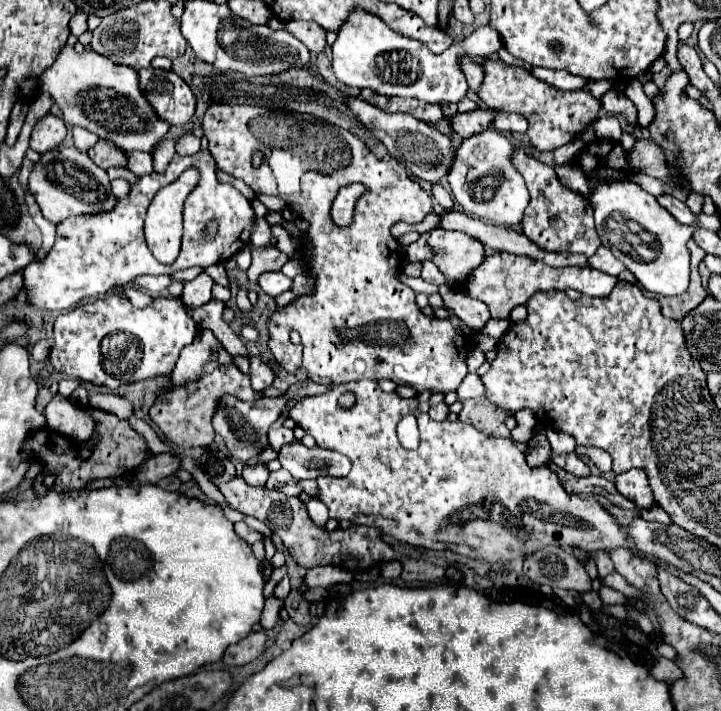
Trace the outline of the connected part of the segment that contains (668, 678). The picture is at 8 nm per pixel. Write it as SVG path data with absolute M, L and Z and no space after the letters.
M658 658L656 664L650 668L650 676L670 684L670 682L682 678L682 672L680 672L680 668L678 668L672 660L668 660L668 658Z

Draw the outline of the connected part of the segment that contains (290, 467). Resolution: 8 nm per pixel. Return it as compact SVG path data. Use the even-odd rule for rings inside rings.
M288 442L278 450L278 460L296 480L334 476L342 478L350 472L350 460L328 448L306 448L302 442Z

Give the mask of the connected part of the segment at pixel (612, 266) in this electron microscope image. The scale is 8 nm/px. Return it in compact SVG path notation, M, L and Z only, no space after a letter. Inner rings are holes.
M600 246L600 248L598 248L598 252L596 252L594 256L590 256L590 258L588 258L588 264L590 264L592 268L602 270L602 272L612 274L612 276L618 276L620 272L624 272L624 270L626 270L626 266L622 266L606 246Z

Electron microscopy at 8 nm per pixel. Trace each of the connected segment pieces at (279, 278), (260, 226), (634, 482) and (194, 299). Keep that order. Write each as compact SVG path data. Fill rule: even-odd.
M266 272L266 274L260 276L258 284L260 284L260 288L262 288L268 296L276 298L276 296L280 296L282 292L290 290L292 280L290 280L288 276L284 276L282 272Z
M256 218L252 232L250 232L250 244L254 248L266 248L266 246L270 246L270 240L272 240L270 224L264 218Z
M628 470L620 476L616 476L614 484L616 484L616 490L624 498L632 500L638 510L650 510L656 504L644 470Z
M200 274L190 282L184 282L182 290L182 302L190 308L198 308L210 300L210 288L212 288L212 278L208 274Z

